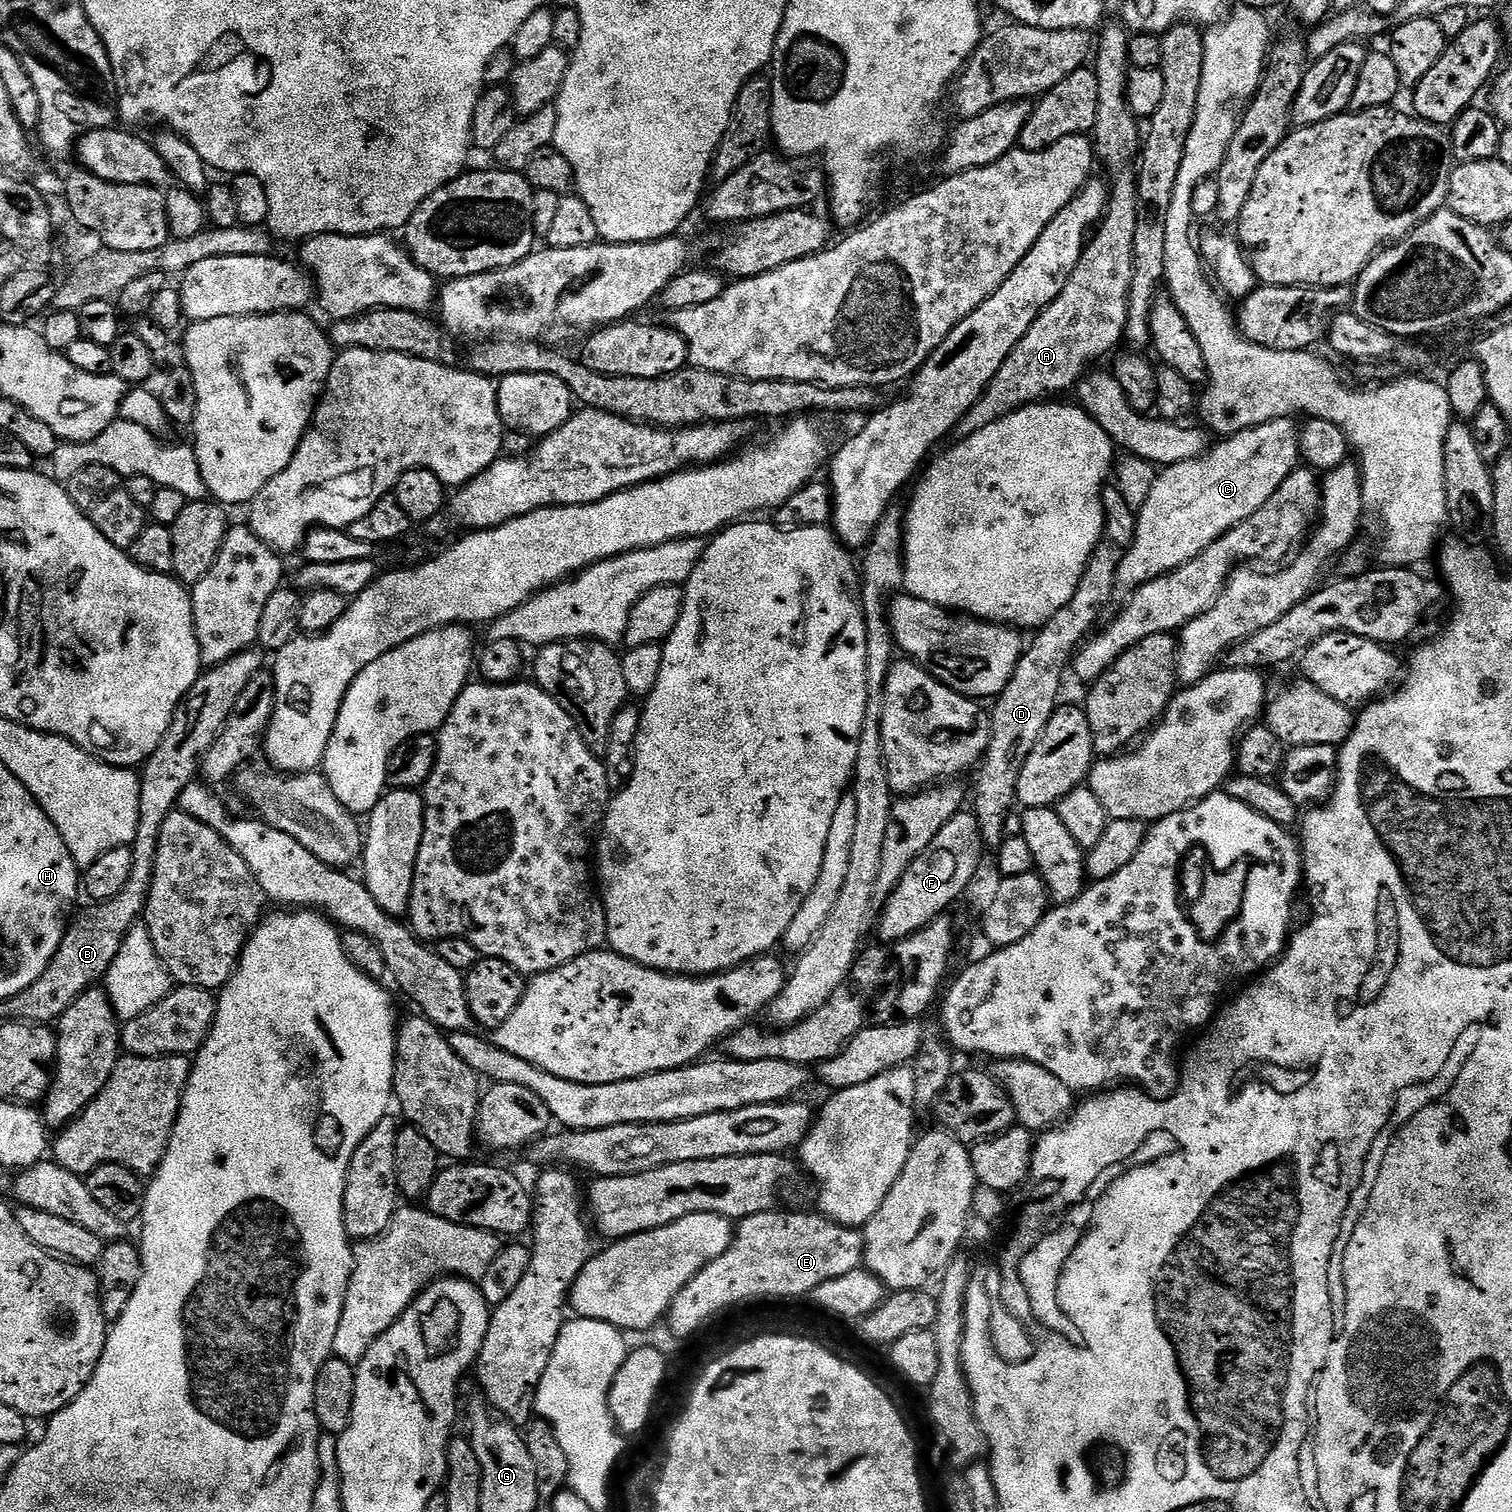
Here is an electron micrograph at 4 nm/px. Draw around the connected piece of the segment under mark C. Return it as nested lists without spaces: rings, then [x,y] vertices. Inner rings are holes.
[[[1292,418],[1283,420],[1271,420],[1270,422],[1262,422],[1262,426],[1254,426],[1247,428],[1241,432],[1235,433],[1231,438],[1224,438],[1221,444],[1213,443],[1208,451],[1200,457],[1199,460],[1187,460],[1186,462],[1178,462],[1170,464],[1159,469],[1154,486],[1150,489],[1149,497],[1141,506],[1136,514],[1136,533],[1134,534],[1134,542],[1119,557],[1116,565],[1116,591],[1120,594],[1131,594],[1139,590],[1146,582],[1150,582],[1154,578],[1164,576],[1168,572],[1173,572],[1175,568],[1180,568],[1186,562],[1190,562],[1194,558],[1198,558],[1198,554],[1202,554],[1206,549],[1214,543],[1218,538],[1225,536],[1234,526],[1238,526],[1246,518],[1250,518],[1258,510],[1262,510],[1262,506],[1266,506],[1266,502],[1270,502],[1270,498],[1274,494],[1274,490],[1278,490],[1278,486],[1282,486],[1282,482],[1286,482],[1286,478],[1292,472],[1296,471],[1301,463],[1300,459],[1300,433],[1298,431],[1297,421]]]

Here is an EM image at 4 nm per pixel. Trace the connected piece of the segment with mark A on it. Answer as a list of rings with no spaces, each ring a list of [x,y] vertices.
[[[1123,27],[1107,28],[1099,33],[1100,40],[1098,36],[1094,44],[1098,118],[1092,127],[1090,139],[1094,145],[1095,159],[1099,163],[1101,160],[1108,171],[1108,208],[1104,211],[1103,220],[1085,243],[1082,258],[1078,266],[1074,266],[1070,282],[1066,282],[1066,290],[1062,290],[1062,294],[1058,294],[1058,298],[1054,298],[1048,309],[1033,322],[1022,342],[1018,342],[1006,362],[1002,362],[1002,370],[998,370],[996,377],[989,382],[980,401],[960,421],[958,432],[961,437],[982,430],[982,426],[990,426],[990,422],[1025,408],[1027,404],[1059,397],[1056,395],[1067,388],[1075,389],[1081,377],[1089,371],[1087,368],[1107,352],[1115,353],[1124,340],[1134,270],[1137,173],[1134,165],[1142,147],[1142,128],[1136,125],[1139,124],[1138,117],[1128,105],[1129,33]]]

